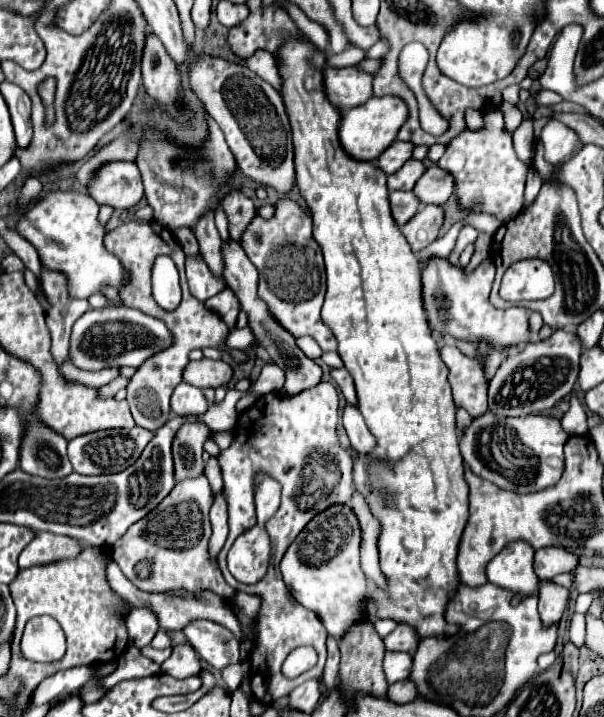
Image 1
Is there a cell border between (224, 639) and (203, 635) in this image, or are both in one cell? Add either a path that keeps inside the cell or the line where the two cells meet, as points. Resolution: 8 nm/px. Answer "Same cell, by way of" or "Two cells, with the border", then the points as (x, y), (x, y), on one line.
Same cell, by way of (214, 638)

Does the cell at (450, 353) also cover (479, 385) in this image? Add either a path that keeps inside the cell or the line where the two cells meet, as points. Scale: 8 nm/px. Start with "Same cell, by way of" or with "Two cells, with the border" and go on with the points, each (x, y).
Same cell, by way of (465, 371)

